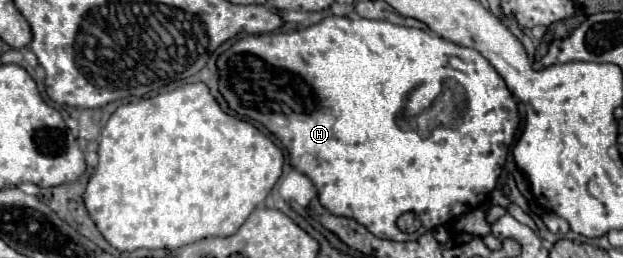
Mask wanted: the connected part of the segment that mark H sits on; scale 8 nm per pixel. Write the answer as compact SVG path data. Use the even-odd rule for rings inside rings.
M327 16L319 24L313 24L309 28L297 30L297 32L247 36L247 38L237 40L231 48L227 48L225 52L219 54L217 70L219 70L219 92L225 98L227 106L233 112L247 116L251 120L257 120L267 128L268 133L280 142L284 150L287 150L291 166L297 172L307 174L307 178L315 184L319 202L329 212L333 212L337 216L353 218L359 224L363 224L373 236L387 238L387 240L399 240L399 242L417 240L421 234L425 234L441 224L447 224L449 220L469 212L471 208L481 206L487 200L487 196L491 194L491 190L497 186L497 180L499 180L499 174L501 174L501 168L503 168L503 162L505 162L505 156L509 150L509 142L513 142L513 136L519 126L517 102L515 102L513 94L509 92L509 88L505 86L505 82L497 74L497 70L477 50L457 46L457 44L447 42L439 36L431 36L423 30L397 26L397 24L383 22L383 20L367 20L367 18L349 20L343 16ZM445 80L453 80L453 84L461 84L461 88L465 88L465 116L461 116L461 124L453 124L453 128L433 128L433 132L429 132L429 136L421 136L421 132L413 132L413 128L403 130L401 124L397 124L399 118L417 116L417 112L421 112L421 100L437 100L437 96L441 96L441 84L445 84ZM405 212L415 212L423 222L423 226L413 234L405 234L397 228L397 218Z

